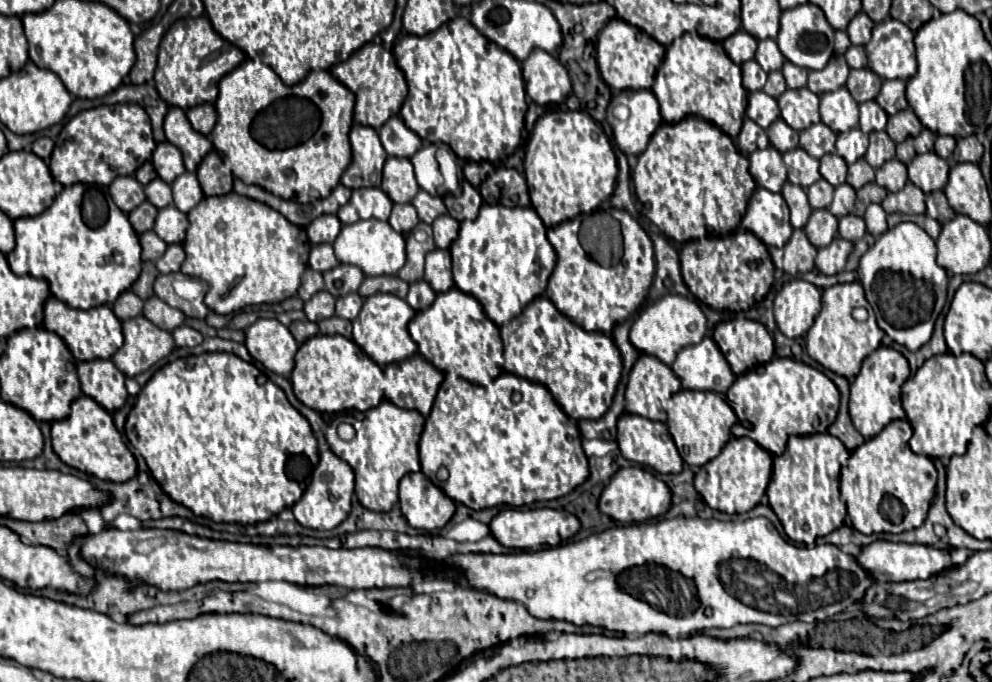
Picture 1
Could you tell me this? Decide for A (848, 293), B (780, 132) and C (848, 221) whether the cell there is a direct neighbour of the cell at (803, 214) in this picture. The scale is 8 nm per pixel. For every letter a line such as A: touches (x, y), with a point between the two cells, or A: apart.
A: apart
B: apart
C: apart

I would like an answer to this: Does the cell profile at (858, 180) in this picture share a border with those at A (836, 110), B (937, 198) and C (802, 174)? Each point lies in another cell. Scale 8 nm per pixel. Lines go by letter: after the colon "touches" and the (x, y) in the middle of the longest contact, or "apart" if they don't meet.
A: apart
B: apart
C: apart

